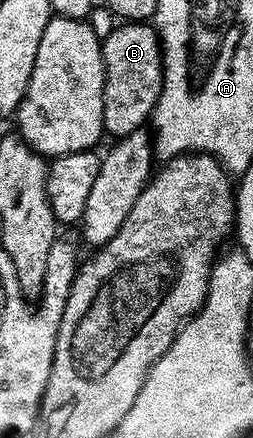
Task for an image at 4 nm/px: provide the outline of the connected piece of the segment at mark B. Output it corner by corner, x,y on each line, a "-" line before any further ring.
121,23
103,38
101,54
105,64
103,123
110,138
125,137
152,118
161,94
161,39
149,23

